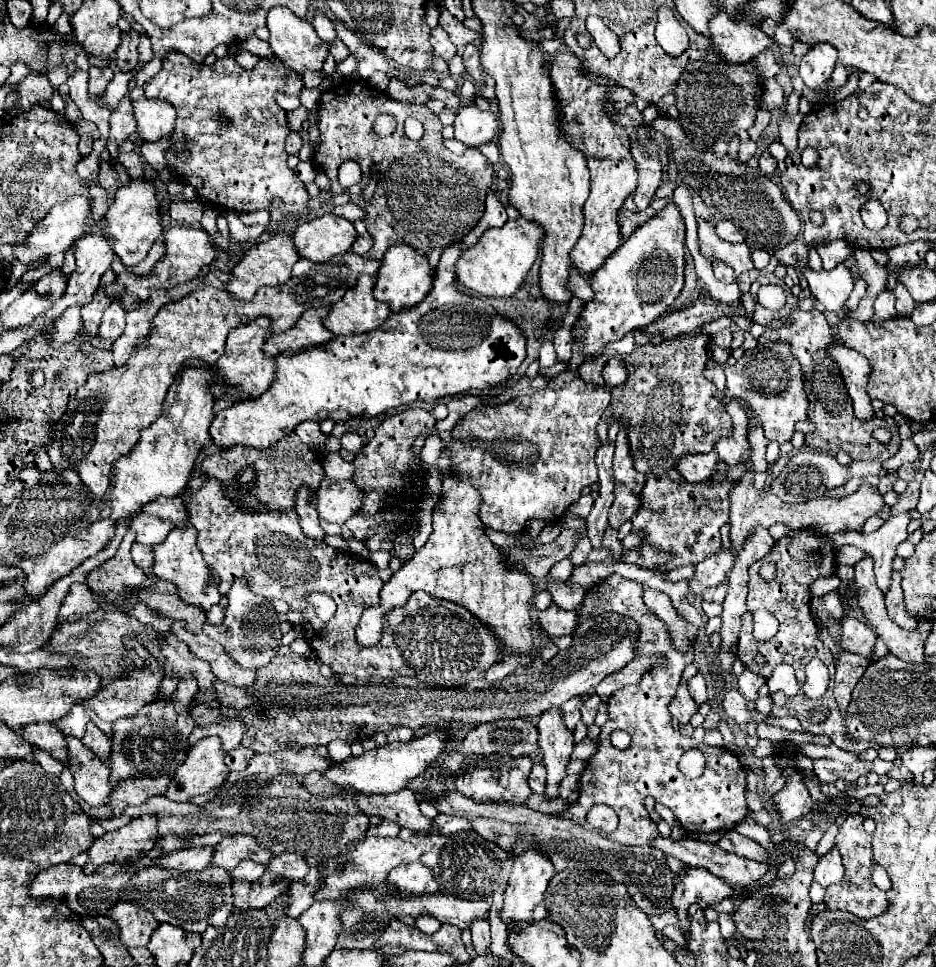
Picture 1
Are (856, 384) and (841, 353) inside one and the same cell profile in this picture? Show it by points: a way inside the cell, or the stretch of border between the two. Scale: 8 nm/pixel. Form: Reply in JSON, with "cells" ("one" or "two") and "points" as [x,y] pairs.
{"cells":"one","points":[[858,376]]}

